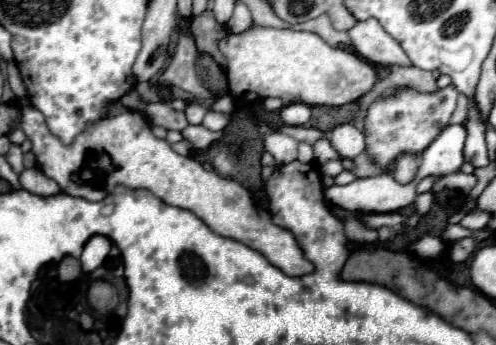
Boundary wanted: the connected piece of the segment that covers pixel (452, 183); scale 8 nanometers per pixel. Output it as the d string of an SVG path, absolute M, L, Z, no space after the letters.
M459 172L440 177L439 182L433 186L433 192L439 192L439 190L443 190L443 188L457 188L457 190L461 190L463 194L469 194L475 184L477 184L477 176L475 176L475 174Z

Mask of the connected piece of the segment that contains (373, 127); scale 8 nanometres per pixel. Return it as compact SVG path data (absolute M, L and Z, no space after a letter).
M453 84L433 94L419 94L415 90L401 88L393 96L371 104L365 116L365 138L367 138L369 156L381 166L387 166L399 154L425 150L427 144L431 144L431 140L435 140L435 136L439 136L439 132L449 124L457 96L459 92Z

